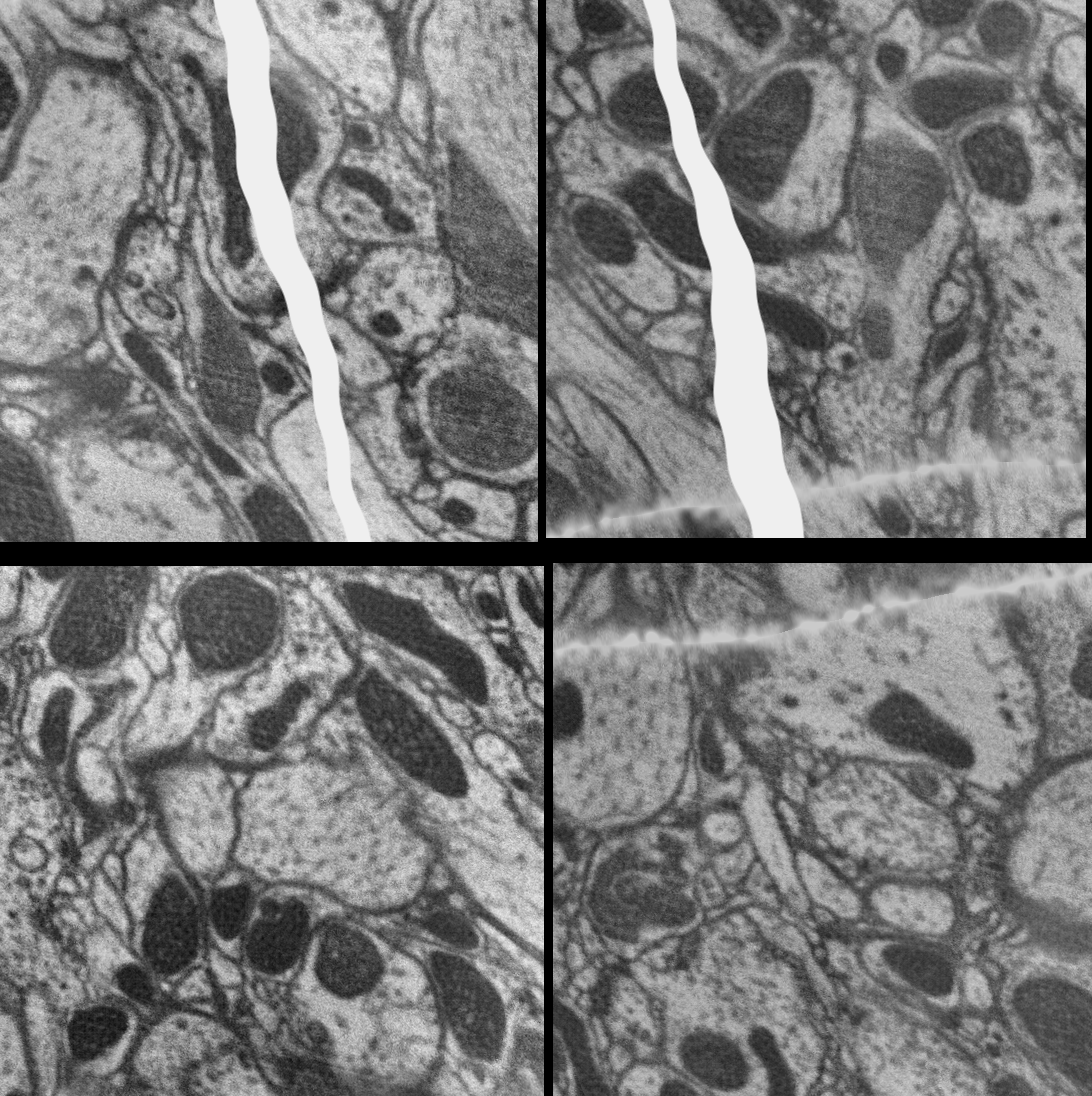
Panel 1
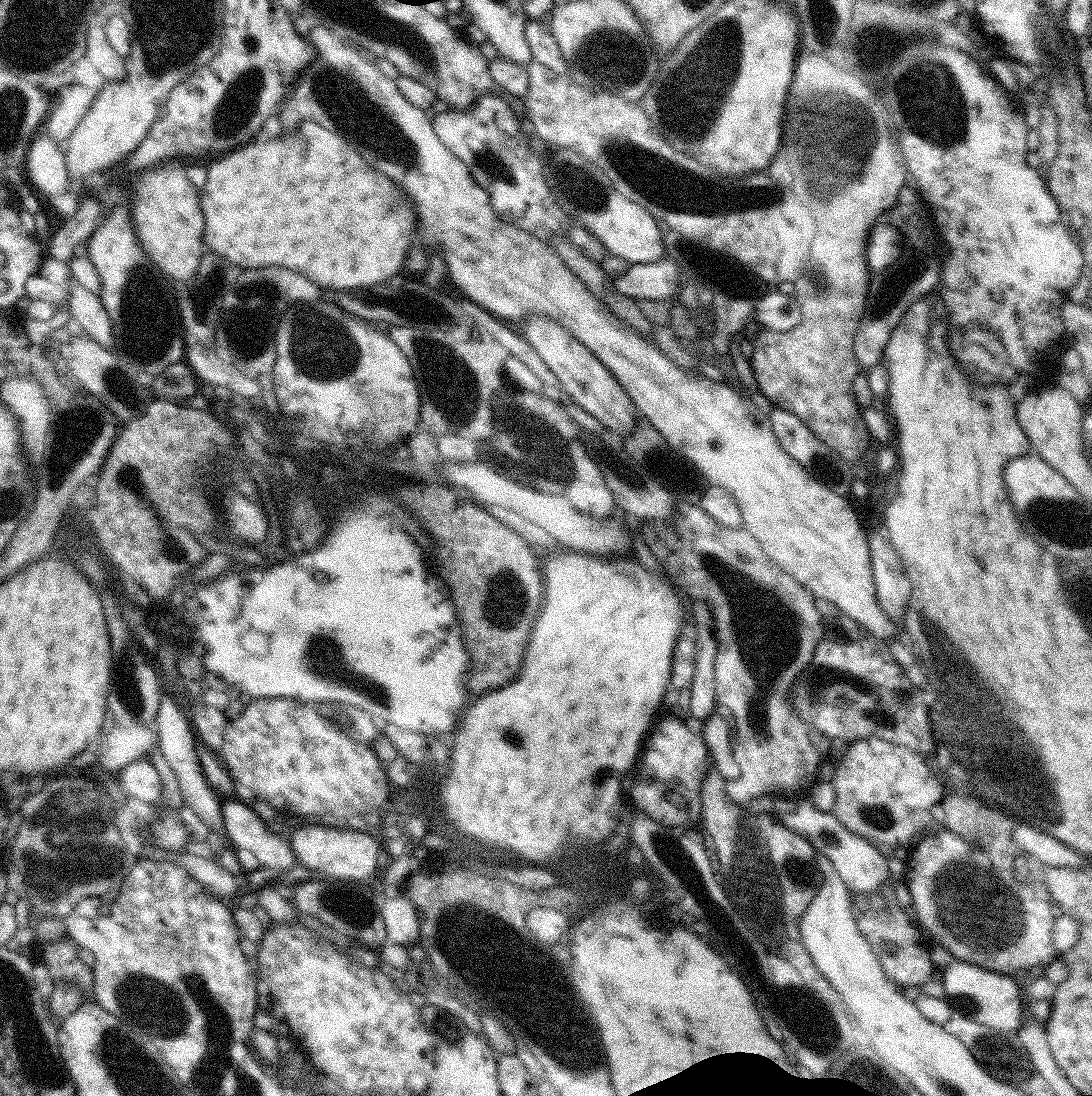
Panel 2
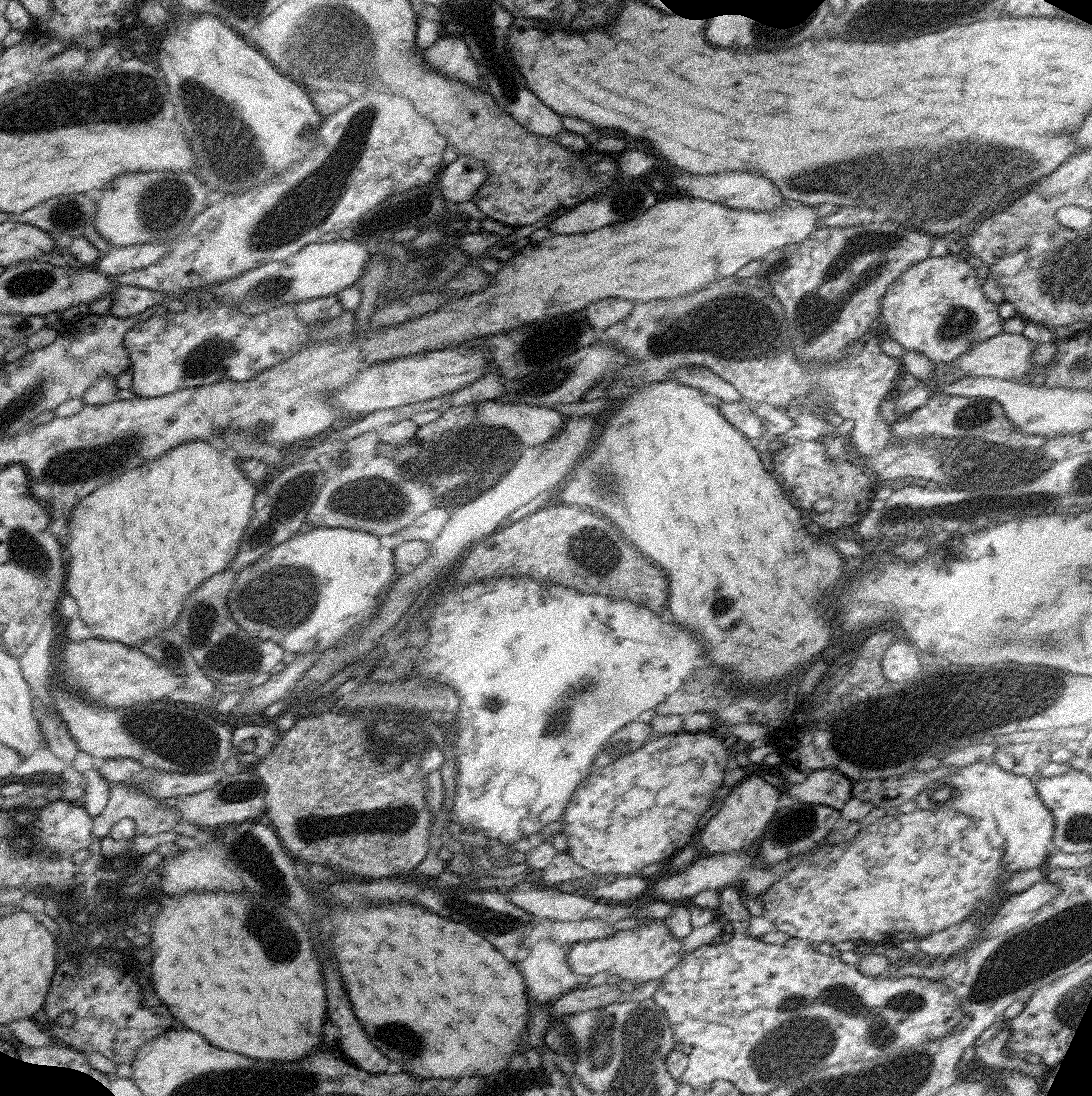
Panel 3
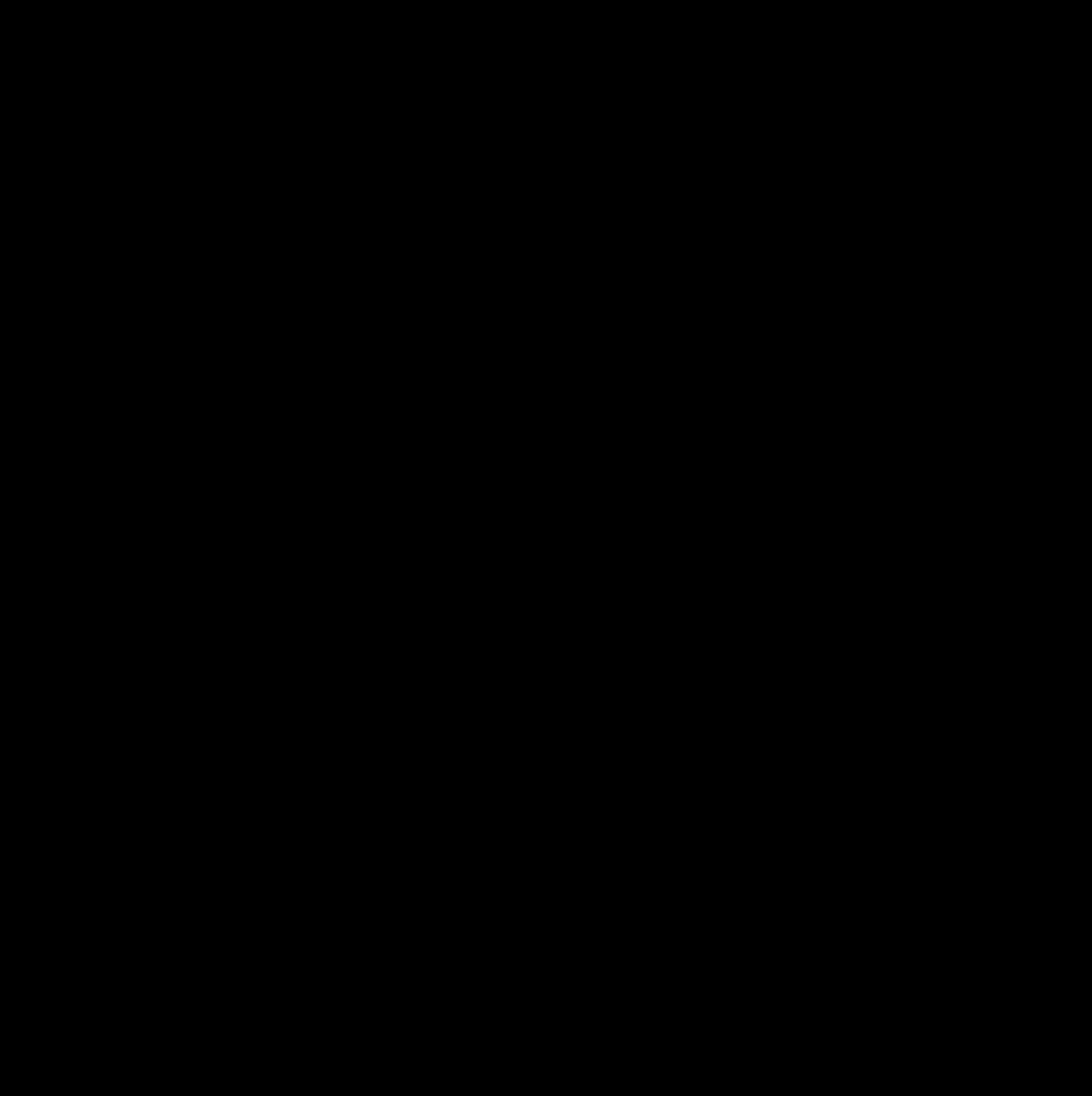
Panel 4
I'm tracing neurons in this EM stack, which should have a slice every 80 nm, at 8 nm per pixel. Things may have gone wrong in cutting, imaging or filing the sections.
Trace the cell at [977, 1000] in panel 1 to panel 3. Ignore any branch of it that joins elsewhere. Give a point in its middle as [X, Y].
[826, 786]

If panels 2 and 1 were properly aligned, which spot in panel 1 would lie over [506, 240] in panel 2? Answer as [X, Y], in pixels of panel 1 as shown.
[535, 861]

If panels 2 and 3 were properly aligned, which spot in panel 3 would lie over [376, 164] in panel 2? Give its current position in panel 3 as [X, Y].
[148, 465]

